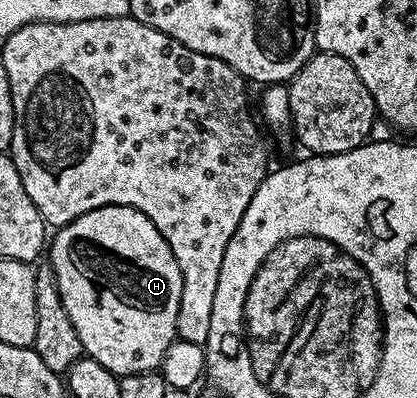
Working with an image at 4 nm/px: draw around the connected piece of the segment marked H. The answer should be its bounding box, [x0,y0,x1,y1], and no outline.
[49,206,183,376]

